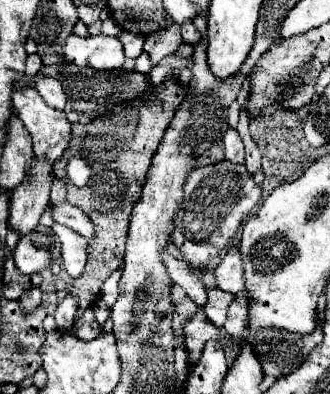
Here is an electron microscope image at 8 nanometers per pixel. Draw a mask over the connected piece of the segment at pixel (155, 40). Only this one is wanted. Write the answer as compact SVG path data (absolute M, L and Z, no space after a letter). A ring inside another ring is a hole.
M171 25L169 29L161 31L161 33L151 33L149 37L145 37L145 45L143 51L149 55L151 65L159 65L159 61L165 55L171 55L179 49L179 45L183 43L181 33L179 33L179 25Z

